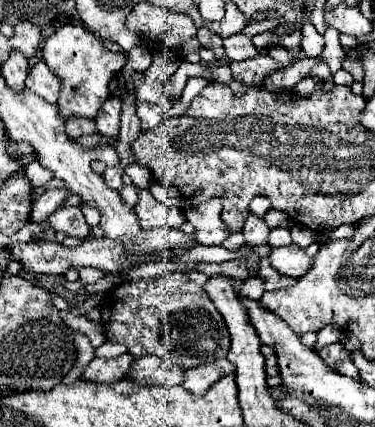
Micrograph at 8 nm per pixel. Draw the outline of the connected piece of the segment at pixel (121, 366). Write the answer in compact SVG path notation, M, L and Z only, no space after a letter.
M123 354L123 356L117 356L117 358L93 358L89 362L89 366L83 370L81 378L87 380L87 382L117 382L125 376L125 372L129 370L129 364L133 362L135 358L131 354Z

